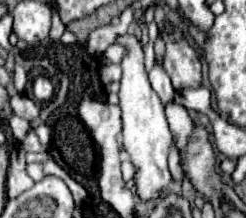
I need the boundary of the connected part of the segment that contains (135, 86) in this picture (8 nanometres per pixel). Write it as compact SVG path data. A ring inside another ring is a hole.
M122 36L118 38L118 42L128 48L128 54L122 60L124 74L122 74L120 92L118 92L120 108L122 108L122 146L130 154L132 164L136 166L136 174L134 174L136 194L140 200L148 202L148 200L160 198L172 180L168 170L172 132L164 116L164 106L148 82L148 74L142 62L140 42L134 36Z

